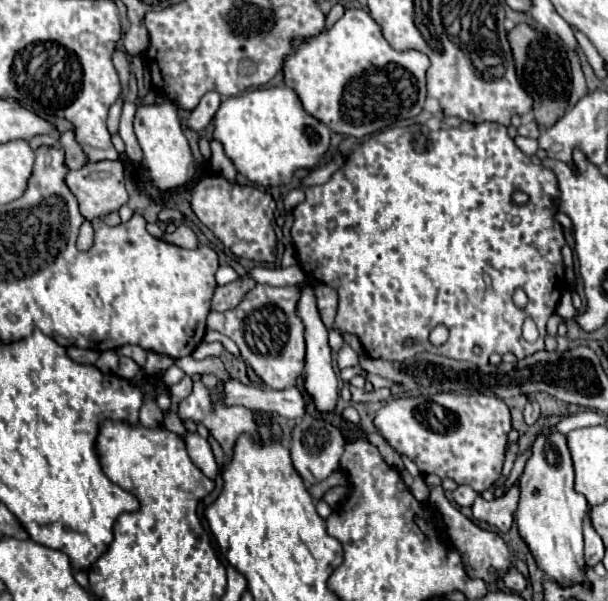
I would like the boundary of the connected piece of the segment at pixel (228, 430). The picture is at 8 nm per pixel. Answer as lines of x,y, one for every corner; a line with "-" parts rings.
220,381
220,385
216,385
216,401
212,401
210,389
204,383
194,383
192,393
178,403
178,417
180,417
182,423
194,421
196,425
204,425
210,431
210,435
222,445
224,455
226,455
226,461
232,459
232,451
234,451
236,439
240,435
246,433
254,441
260,441
258,425
256,425
256,421
252,417
252,411
246,409
246,407
240,407
240,405
224,405
224,383
222,381

